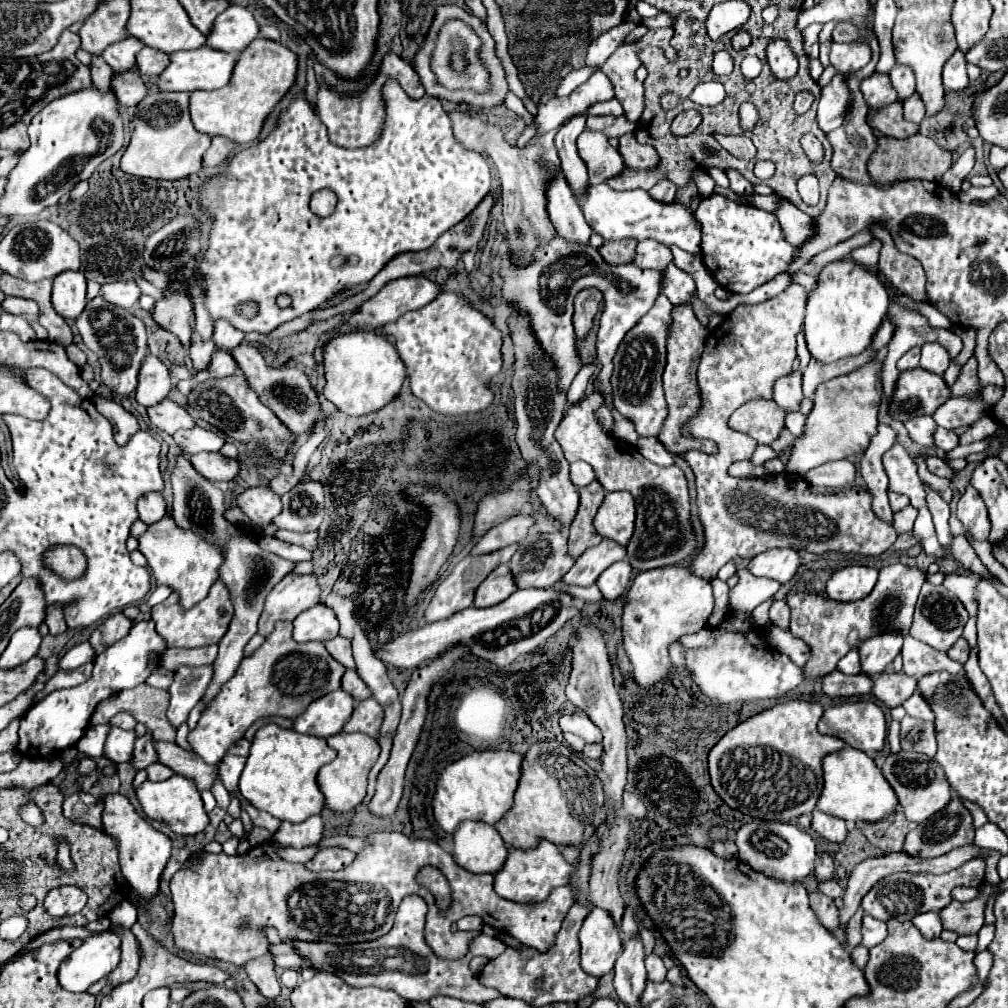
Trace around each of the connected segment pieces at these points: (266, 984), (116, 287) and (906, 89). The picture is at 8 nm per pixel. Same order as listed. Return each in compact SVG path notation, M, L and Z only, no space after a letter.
M264 954L262 958L250 960L244 966L246 974L250 976L250 980L256 984L256 988L260 990L262 996L266 996L268 1000L276 1000L282 992L280 980L274 974L274 964L272 964L272 954Z
M124 280L124 282L112 282L112 284L104 284L100 294L104 296L106 302L110 302L112 306L120 306L126 310L132 310L138 304L140 298L140 288L136 284L136 280Z
M894 66L892 72L890 72L890 82L898 94L898 100L904 102L906 98L910 98L914 94L914 86L916 86L916 80L914 80L914 72L908 68L908 66Z

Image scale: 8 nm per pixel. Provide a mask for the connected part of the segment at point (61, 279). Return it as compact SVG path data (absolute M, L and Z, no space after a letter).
M64 272L54 278L52 304L62 318L76 320L86 306L86 278L82 272Z

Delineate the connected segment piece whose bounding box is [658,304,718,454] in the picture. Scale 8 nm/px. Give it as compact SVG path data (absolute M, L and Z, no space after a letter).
M692 304L686 306L674 306L672 308L672 324L668 328L668 340L666 340L666 368L664 368L664 394L668 400L668 418L664 422L664 428L660 432L660 442L666 446L672 454L684 454L688 450L700 450L704 454L715 454L717 446L712 440L692 438L684 436L684 424L698 414L702 398L696 382L696 368L700 362L700 354L704 350L704 340L710 331L704 328L698 318L692 312Z

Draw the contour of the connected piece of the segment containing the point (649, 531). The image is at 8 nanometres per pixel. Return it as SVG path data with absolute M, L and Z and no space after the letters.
M598 392L586 396L582 402L578 402L576 406L570 408L570 412L562 418L558 428L555 431L555 438L566 456L568 462L576 462L584 460L594 468L596 480L602 484L602 488L606 492L620 492L626 490L634 496L636 500L636 530L632 540L628 542L626 550L628 550L628 562L634 570L652 570L652 568L660 568L660 566L670 566L670 564L682 564L686 560L690 560L692 556L698 554L698 540L690 522L690 496L688 496L688 486L686 486L686 478L684 472L678 466L656 466L652 462L648 462L632 444L626 444L610 434L606 434L602 430L602 426L598 424L596 418L596 410L598 406L602 406L602 396Z

